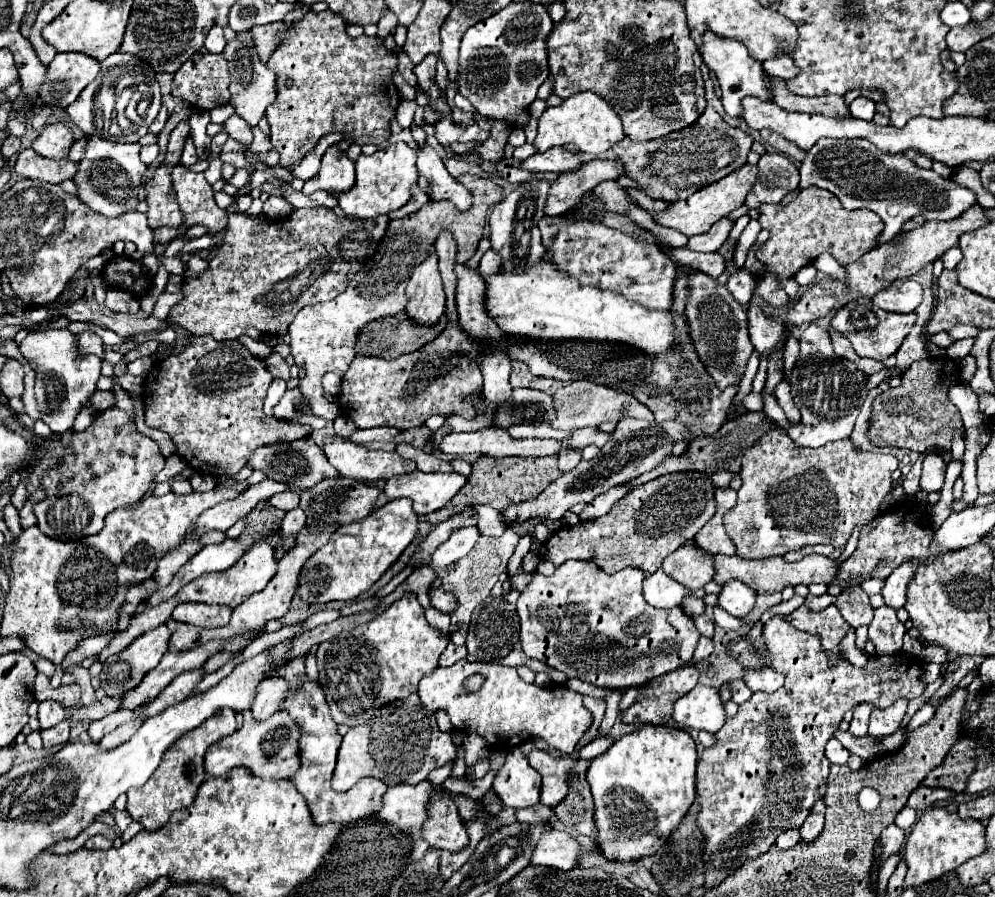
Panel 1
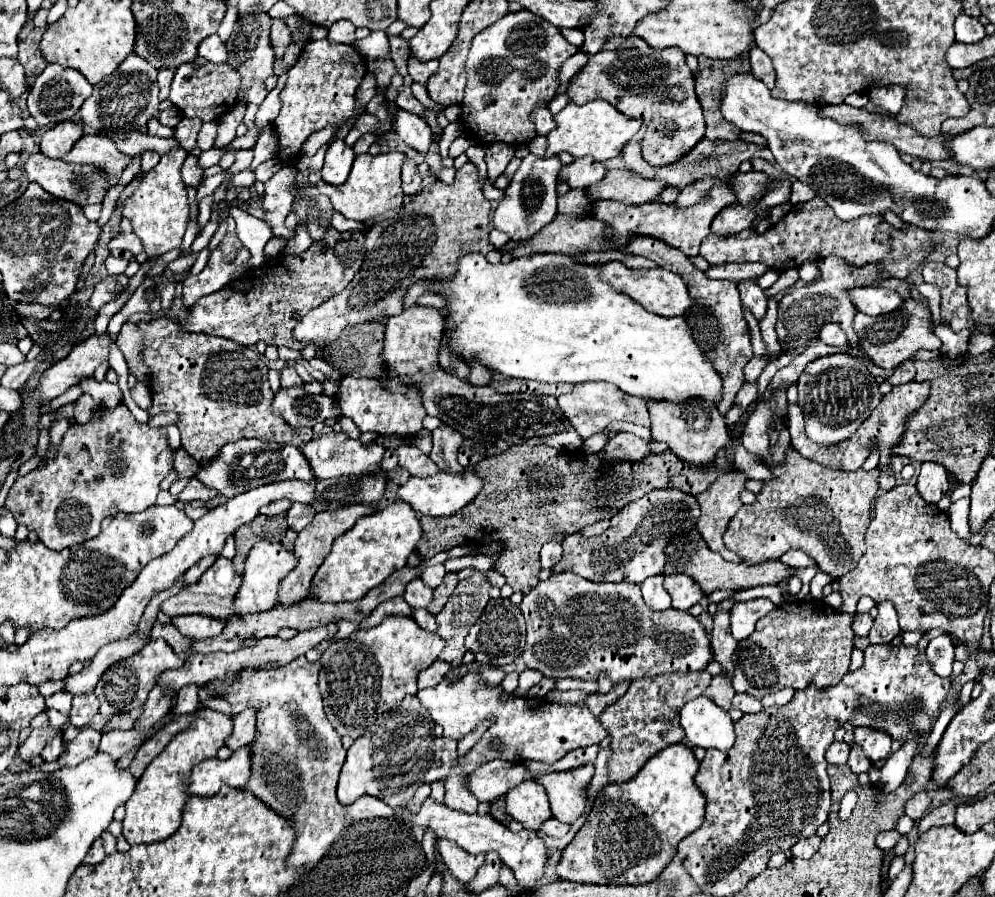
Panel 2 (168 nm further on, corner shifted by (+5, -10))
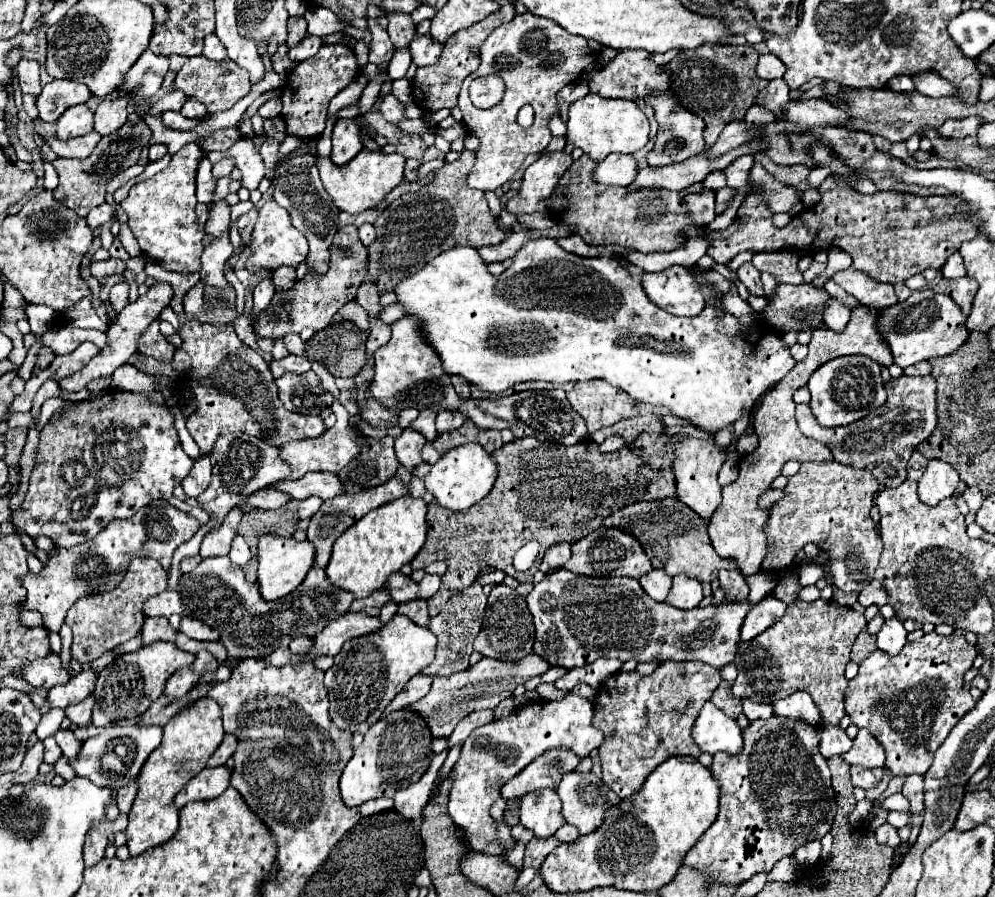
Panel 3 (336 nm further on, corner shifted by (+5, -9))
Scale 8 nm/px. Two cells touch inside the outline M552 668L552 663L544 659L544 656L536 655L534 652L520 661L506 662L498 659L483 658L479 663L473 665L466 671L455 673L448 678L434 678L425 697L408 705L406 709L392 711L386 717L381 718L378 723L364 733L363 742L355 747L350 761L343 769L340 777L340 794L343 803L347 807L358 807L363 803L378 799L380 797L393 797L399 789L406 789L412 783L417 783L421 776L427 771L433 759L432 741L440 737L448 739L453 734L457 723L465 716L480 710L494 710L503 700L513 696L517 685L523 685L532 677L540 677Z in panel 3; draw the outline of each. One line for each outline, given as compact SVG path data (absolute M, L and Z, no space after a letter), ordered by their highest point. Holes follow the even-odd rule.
M534 652L520 661L506 662L498 659L483 658L466 671L455 673L448 678L434 678L425 697L408 705L407 711L413 711L427 722L430 735L433 738L445 738L453 734L457 723L465 716L480 710L494 710L503 700L513 696L517 685L523 685L532 677L540 677L552 668L552 663L544 656Z
M401 709L392 711L364 733L363 742L355 747L350 761L340 777L340 794L347 807L358 807L380 797L393 797L399 789L417 783L433 759L432 741L427 722L413 713Z

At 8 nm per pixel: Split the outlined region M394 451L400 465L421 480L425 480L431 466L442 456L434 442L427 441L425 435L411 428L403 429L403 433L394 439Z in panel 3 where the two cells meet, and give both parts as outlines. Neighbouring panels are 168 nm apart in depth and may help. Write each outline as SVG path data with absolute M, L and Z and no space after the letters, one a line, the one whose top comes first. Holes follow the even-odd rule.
M411 428L403 429L403 433L394 439L394 451L400 465L421 480L425 480L432 466L422 459L422 449L426 442L425 435Z
M427 441L422 449L422 459L429 463L429 465L434 465L441 458L442 454L437 451L434 446L434 442Z

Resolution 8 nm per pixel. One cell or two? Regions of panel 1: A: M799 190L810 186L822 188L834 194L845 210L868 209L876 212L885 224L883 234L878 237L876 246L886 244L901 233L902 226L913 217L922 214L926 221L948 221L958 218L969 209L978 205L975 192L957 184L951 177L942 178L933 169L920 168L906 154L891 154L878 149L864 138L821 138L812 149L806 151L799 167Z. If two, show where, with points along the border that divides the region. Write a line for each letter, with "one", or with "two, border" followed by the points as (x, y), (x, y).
A: one

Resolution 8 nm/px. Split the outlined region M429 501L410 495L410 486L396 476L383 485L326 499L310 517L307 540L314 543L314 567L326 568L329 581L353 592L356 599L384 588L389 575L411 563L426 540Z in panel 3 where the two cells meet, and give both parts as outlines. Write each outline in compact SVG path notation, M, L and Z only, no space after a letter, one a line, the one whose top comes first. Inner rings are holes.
M393 476L391 479L388 479L387 482L383 483L383 485L373 487L369 490L353 494L341 494L337 495L337 497L332 497L332 499L326 499L319 508L319 511L317 511L313 517L310 517L311 522L309 523L306 533L306 539L314 543L316 550L314 567L326 568L332 555L335 540L337 540L346 529L349 529L351 525L354 525L356 521L361 519L361 517L364 517L369 511L377 509L377 507L382 507L385 503L394 501L399 497L405 497L407 494L410 494L409 484L406 485L399 477Z
M407 494L361 517L335 540L326 565L329 581L345 591L353 592L356 599L369 597L384 588L389 575L400 572L403 565L411 563L423 547L428 533L428 504L427 499Z

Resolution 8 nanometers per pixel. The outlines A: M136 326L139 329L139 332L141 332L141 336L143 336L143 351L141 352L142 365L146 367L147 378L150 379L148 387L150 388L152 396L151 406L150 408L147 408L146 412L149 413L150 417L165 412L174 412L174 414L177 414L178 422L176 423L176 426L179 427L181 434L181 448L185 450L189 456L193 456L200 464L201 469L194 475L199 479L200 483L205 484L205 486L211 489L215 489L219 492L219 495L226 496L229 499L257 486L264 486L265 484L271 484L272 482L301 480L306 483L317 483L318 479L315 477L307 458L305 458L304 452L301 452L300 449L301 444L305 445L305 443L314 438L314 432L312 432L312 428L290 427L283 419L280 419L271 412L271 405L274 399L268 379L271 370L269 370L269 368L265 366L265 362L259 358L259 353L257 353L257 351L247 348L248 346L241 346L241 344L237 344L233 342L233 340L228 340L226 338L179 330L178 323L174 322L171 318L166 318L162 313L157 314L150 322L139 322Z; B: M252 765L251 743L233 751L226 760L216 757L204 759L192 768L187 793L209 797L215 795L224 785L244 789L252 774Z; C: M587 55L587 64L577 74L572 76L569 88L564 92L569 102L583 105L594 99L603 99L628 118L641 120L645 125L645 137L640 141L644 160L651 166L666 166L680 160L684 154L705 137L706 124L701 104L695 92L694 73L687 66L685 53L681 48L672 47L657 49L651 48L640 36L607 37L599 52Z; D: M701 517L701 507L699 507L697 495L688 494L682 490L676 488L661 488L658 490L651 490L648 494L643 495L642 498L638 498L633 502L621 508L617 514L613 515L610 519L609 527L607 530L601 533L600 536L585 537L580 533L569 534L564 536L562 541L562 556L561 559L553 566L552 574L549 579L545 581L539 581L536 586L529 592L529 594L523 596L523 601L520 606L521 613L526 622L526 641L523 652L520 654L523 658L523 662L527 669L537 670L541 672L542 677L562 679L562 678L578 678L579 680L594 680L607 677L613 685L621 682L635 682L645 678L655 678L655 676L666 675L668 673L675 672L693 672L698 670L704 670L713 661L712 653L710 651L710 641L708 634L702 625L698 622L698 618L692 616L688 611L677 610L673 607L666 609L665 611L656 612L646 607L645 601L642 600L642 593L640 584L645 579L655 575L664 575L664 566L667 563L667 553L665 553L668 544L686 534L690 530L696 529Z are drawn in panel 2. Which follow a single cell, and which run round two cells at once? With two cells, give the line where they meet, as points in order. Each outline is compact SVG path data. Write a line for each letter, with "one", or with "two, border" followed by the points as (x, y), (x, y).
A: two, border (299, 447), (257, 437), (242, 438), (227, 443), (213, 459), (201, 467)
B: one
C: one
D: two, border (553, 573), (572, 572), (593, 581), (628, 581), (639, 585)

